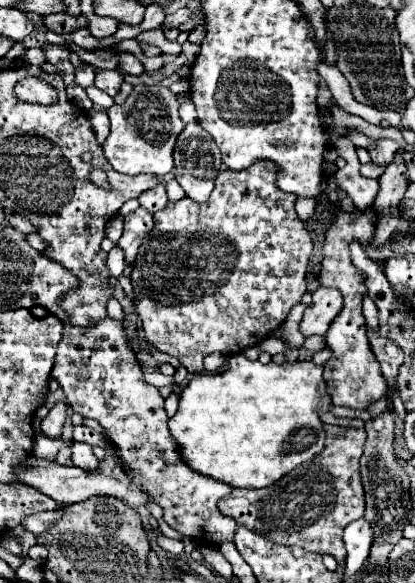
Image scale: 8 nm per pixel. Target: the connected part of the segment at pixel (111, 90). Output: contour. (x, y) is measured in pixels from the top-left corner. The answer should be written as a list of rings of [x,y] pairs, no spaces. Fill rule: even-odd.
[[[99,70],[95,76],[95,86],[107,92],[111,98],[117,96],[121,84],[123,84],[123,76],[117,70]]]

